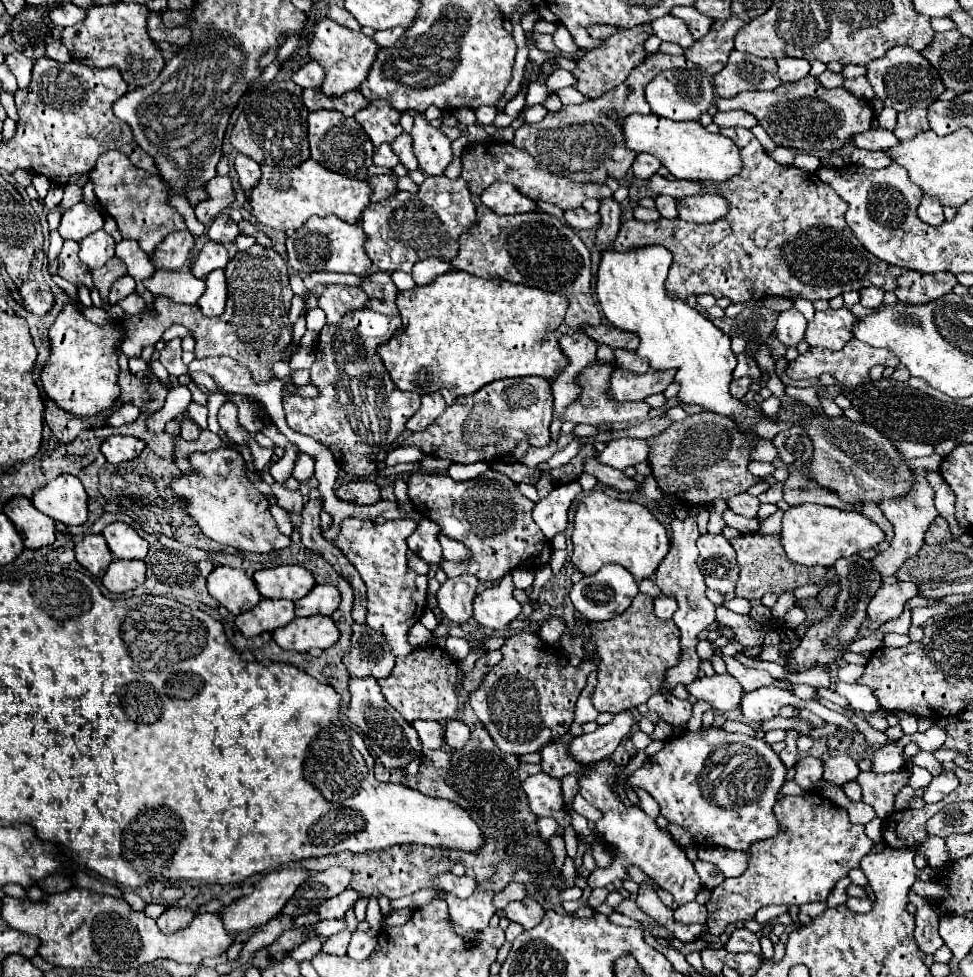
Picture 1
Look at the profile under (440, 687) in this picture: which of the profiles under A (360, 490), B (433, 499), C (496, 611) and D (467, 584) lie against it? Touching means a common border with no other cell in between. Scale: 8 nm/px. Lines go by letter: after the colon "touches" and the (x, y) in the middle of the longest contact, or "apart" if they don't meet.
A: apart
B: apart
C: apart
D: apart

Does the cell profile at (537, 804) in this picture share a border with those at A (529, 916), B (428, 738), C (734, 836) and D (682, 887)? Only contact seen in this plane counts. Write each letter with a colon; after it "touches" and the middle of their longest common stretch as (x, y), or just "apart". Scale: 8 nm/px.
A: apart
B: apart
C: apart
D: touches (551, 775)

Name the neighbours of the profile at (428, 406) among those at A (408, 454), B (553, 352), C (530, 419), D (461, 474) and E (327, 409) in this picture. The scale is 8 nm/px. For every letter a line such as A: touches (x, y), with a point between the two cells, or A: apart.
A: apart
B: touches (429, 392)
C: touches (431, 424)
D: apart
E: touches (414, 412)

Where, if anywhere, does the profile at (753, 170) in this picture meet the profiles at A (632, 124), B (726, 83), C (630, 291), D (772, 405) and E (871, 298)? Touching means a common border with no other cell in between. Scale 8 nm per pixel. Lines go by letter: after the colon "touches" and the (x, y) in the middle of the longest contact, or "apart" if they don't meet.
A: touches (740, 155)
B: apart
C: touches (669, 267)
D: apart
E: touches (872, 286)

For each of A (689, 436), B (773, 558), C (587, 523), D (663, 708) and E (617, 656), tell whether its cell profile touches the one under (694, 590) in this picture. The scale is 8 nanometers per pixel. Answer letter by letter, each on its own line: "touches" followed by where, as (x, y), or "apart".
A: touches (695, 504)
B: apart
C: touches (664, 556)
D: touches (664, 694)
E: touches (678, 654)

